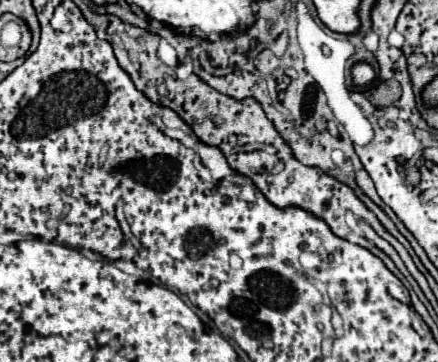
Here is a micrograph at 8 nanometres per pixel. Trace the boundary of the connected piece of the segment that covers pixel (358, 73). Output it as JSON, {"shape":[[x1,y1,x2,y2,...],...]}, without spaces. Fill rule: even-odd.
{"shape":[[356,64,352,68,352,76,354,76,354,84,358,86,368,86,376,80,376,72,368,64]]}

